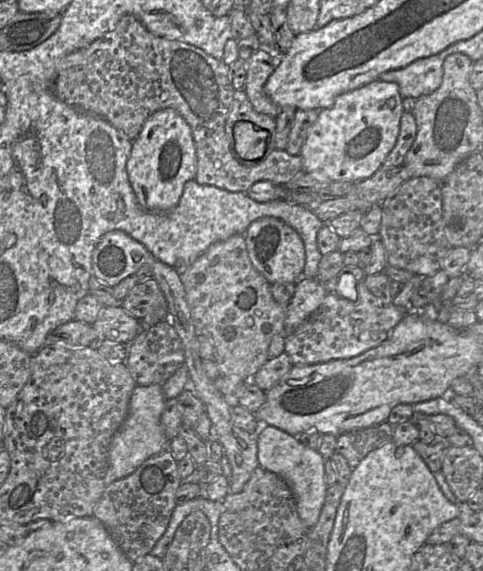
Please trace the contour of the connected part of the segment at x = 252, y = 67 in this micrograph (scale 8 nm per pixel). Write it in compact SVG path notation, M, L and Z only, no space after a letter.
M262 47L247 60L244 90L253 108L262 114L276 118L281 108L265 94L264 87L277 66L277 58L266 47Z

